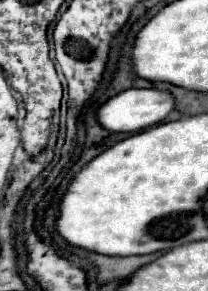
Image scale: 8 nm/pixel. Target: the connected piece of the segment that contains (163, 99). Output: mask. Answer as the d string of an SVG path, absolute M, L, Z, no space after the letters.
M130 88L110 98L100 110L98 120L112 132L140 132L160 124L174 110L174 96L158 88Z

